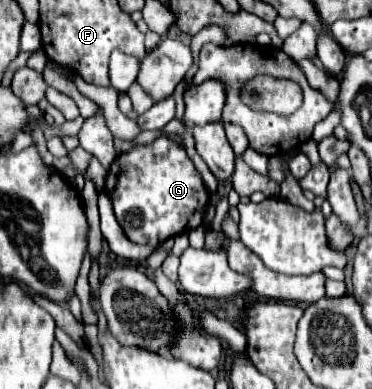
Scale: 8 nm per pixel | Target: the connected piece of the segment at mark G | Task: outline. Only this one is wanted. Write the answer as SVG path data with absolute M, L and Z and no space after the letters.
M158 137L148 145L136 145L114 159L106 175L106 195L114 205L116 219L132 243L158 247L166 239L202 225L210 193L194 167L184 145Z

